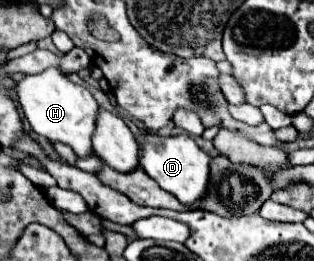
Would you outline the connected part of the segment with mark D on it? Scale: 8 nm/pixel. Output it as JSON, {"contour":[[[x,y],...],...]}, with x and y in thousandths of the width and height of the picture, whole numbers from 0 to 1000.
{"contour":[[[478,510],[459,525],[446,556],[446,632],[452,648],[535,739],[548,739],[580,785],[618,785],[662,739],[669,693],[669,617],[675,602],[650,586],[611,525],[599,517],[554,517],[554,525],[503,525]]]}

